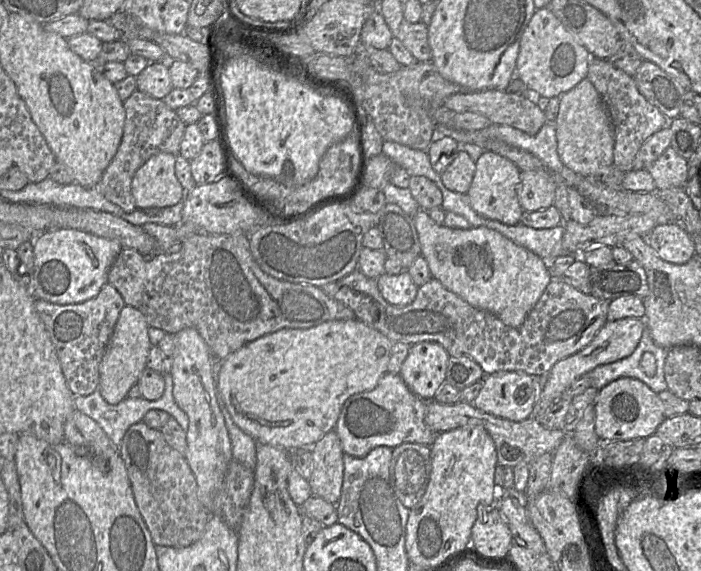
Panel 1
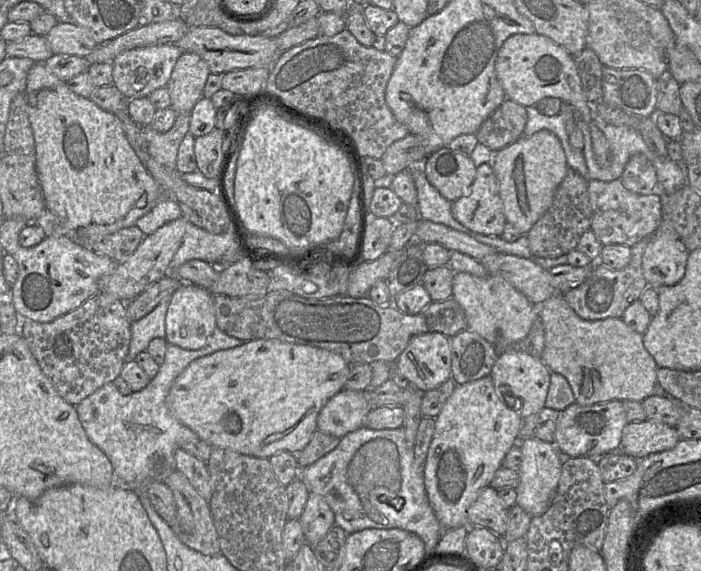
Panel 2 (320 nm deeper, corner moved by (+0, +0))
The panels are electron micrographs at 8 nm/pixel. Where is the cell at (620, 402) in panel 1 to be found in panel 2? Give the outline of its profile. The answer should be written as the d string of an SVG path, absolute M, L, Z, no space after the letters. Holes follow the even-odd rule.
M621 400L587 406L575 402L560 411L554 444L563 457L598 459L609 452L620 449L622 431L627 423L625 408Z

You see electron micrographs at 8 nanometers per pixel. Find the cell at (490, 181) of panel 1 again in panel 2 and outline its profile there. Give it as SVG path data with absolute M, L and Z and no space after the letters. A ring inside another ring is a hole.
M491 163L477 167L475 180L467 194L452 203L452 214L472 231L501 237L507 220Z

